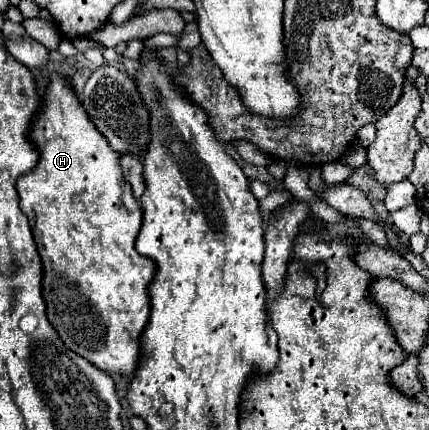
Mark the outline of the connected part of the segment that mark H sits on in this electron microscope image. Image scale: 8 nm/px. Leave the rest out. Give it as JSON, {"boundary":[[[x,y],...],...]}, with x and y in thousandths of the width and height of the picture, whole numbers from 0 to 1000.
{"boundary":[[[140,170],[117,174],[98,253],[70,286],[65,323],[93,365],[79,393],[42,412],[37,444],[98,602],[98,691],[112,747],[159,812],[252,872],[303,877],[326,830],[326,774],[350,737],[345,663],[359,644],[359,612],[312,579],[317,547],[331,528],[331,481],[308,458],[308,440],[284,407],[280,360],[261,351],[247,319],[219,300],[168,198]]]}

